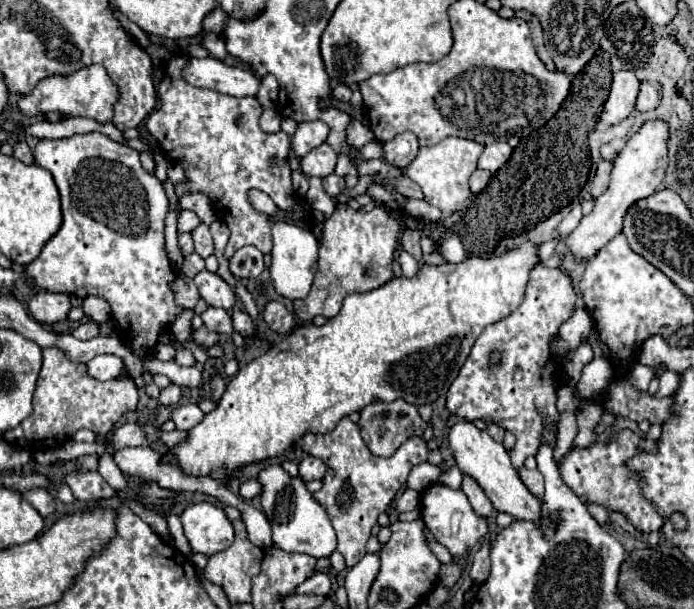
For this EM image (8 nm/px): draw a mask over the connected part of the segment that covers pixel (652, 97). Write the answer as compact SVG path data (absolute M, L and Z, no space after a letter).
M641 82L639 84L639 96L637 96L637 110L647 112L647 110L657 108L657 104L659 104L657 90L649 82Z

